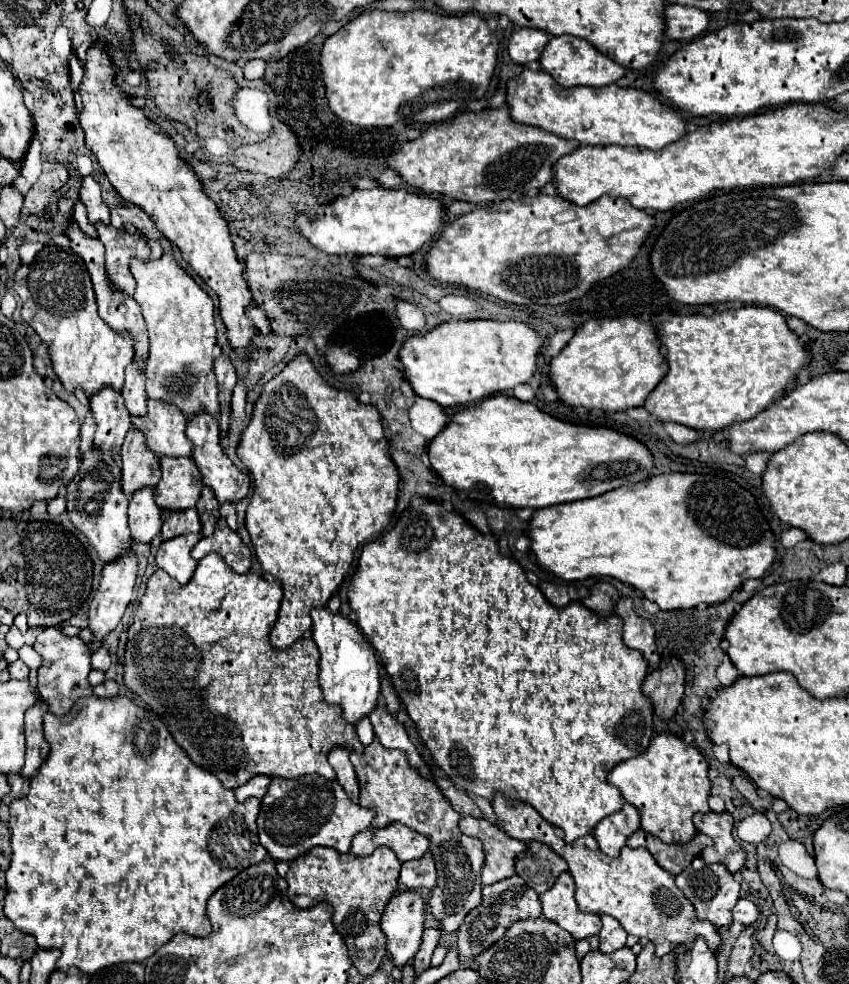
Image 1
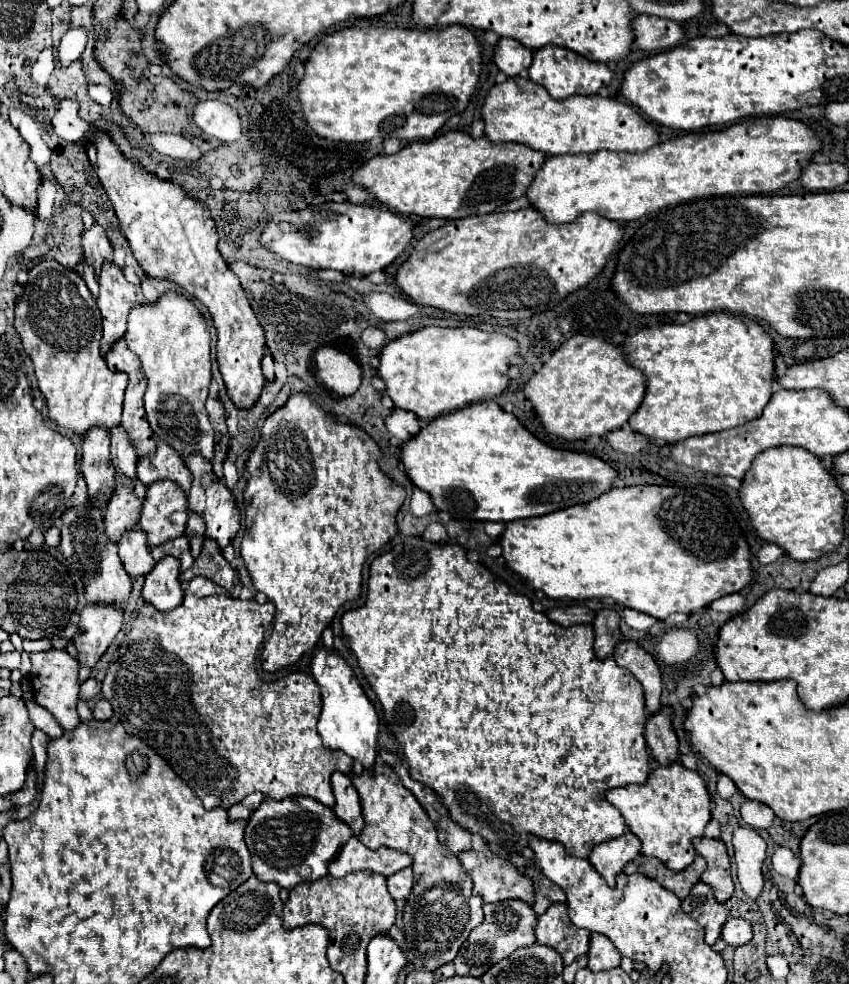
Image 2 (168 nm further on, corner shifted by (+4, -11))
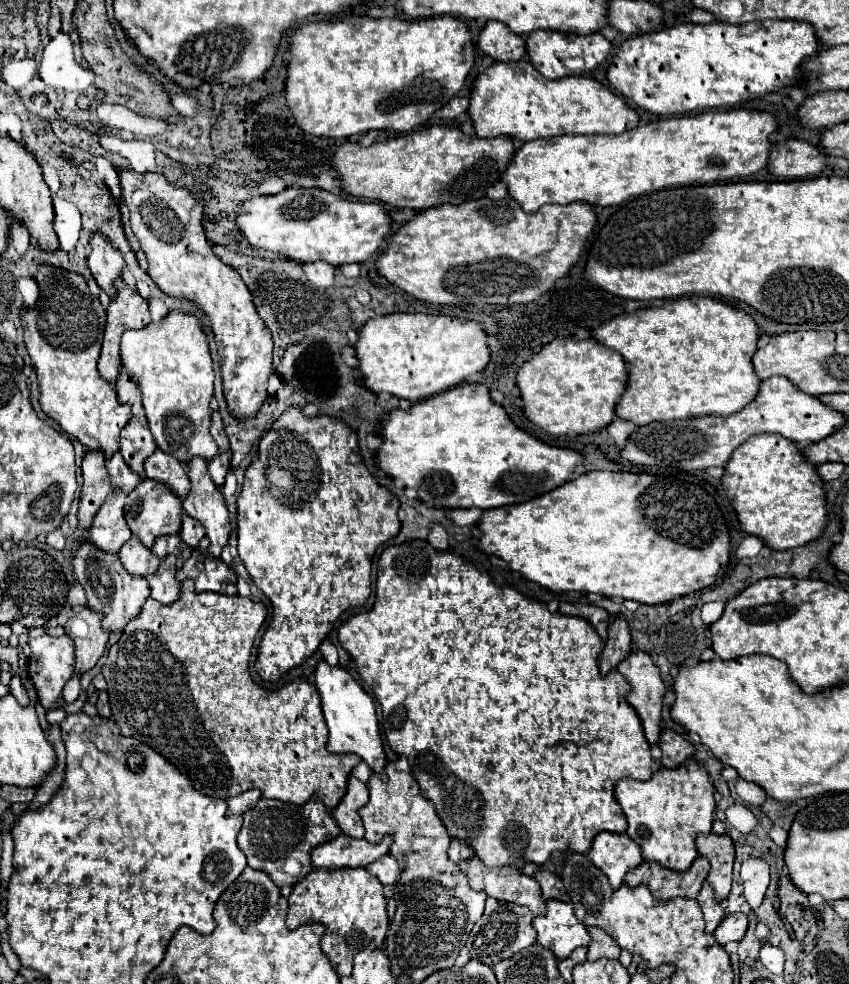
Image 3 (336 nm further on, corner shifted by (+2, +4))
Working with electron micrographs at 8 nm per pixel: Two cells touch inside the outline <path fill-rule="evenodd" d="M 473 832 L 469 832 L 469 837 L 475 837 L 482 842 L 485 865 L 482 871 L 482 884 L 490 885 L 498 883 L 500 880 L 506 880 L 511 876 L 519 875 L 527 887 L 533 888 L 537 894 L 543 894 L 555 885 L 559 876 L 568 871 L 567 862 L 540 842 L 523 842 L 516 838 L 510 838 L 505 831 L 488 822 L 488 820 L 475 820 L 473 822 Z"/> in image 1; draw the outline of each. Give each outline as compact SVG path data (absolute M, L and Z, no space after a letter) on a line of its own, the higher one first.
M475 820L473 832L469 837L475 837L482 842L485 865L482 871L482 884L490 885L516 876L516 861L519 855L527 852L527 843L516 838L510 838L505 831L488 822Z
M540 842L527 843L527 852L519 855L516 871L527 887L533 888L537 894L543 894L555 885L559 876L568 871L567 862Z

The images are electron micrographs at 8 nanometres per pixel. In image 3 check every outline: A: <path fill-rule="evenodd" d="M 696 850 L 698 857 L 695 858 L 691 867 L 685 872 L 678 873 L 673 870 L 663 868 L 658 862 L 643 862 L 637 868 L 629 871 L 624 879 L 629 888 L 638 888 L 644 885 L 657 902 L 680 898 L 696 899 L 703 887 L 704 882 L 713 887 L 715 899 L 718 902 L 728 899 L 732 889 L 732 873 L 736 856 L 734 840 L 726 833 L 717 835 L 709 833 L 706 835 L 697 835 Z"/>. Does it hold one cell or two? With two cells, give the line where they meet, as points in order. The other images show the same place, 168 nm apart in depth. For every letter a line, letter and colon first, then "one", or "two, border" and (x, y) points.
A: two, border (698, 855), (702, 855), (708, 860), (709, 871), (706, 875), (706, 880)

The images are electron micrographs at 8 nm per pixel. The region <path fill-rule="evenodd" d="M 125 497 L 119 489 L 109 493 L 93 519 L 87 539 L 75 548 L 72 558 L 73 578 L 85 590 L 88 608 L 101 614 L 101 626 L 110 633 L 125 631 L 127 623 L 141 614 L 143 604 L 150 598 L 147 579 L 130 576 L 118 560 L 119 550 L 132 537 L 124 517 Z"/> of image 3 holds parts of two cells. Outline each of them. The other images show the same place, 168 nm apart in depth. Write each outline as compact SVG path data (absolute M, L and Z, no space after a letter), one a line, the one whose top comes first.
M112 490L93 519L87 538L103 552L118 553L132 537L124 517L125 497L123 491Z
M88 538L75 548L72 558L73 578L87 595L88 608L101 614L101 626L106 632L125 631L127 623L141 614L143 604L150 598L146 578L130 576L118 560L118 553L107 553L95 548Z

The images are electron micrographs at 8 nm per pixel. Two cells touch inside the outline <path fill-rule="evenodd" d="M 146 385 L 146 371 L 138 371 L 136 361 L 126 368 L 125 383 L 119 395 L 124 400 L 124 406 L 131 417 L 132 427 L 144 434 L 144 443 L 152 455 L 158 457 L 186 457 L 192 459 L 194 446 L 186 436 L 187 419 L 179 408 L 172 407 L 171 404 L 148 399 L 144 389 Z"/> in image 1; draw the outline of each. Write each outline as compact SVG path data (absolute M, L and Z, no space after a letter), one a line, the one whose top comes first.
M132 361L132 364L126 368L125 383L119 394L130 417L143 417L146 413L148 396L144 385L146 385L146 371L138 371L136 361Z
M147 399L143 417L131 417L132 427L144 434L144 443L158 457L192 459L194 446L186 436L187 419L171 404Z

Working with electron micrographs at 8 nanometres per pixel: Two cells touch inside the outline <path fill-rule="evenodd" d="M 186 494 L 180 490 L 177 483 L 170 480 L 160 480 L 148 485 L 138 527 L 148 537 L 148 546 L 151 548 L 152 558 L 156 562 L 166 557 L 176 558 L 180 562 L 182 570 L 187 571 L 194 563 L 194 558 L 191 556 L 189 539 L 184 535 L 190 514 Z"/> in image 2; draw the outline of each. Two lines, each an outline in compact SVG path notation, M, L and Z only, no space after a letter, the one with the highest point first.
M170 480L148 485L138 522L148 537L148 546L158 546L184 534L190 514L186 494Z
M184 534L181 537L170 539L170 541L150 548L152 558L156 562L166 557L176 558L180 562L182 570L186 571L194 563L194 558L191 556L189 539Z

